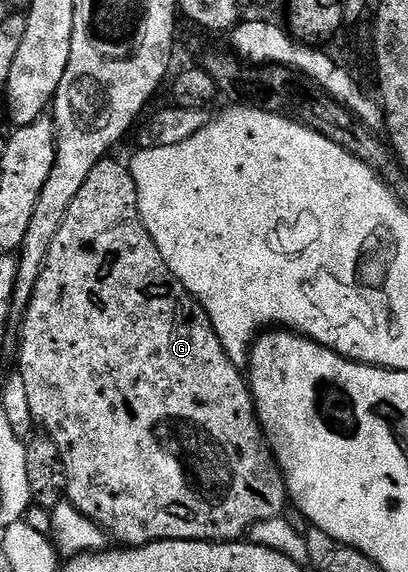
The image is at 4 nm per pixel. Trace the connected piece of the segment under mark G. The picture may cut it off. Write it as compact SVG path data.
M106 158L94 166L90 178L86 178L86 186L78 190L78 198L74 198L48 252L48 263L36 284L32 303L26 309L28 321L24 324L24 349L20 352L18 373L26 382L35 423L49 440L56 443L64 458L68 471L67 499L111 539L113 536L120 543L117 545L139 546L159 540L236 542L247 537L256 524L278 520L285 515L290 497L284 484L284 474L272 455L264 427L256 417L256 402L252 399L252 389L245 373L243 376L238 365L229 358L206 310L188 293L186 286L182 286L170 266L166 266L154 238L150 238L140 217L138 190L129 165L112 159Z

